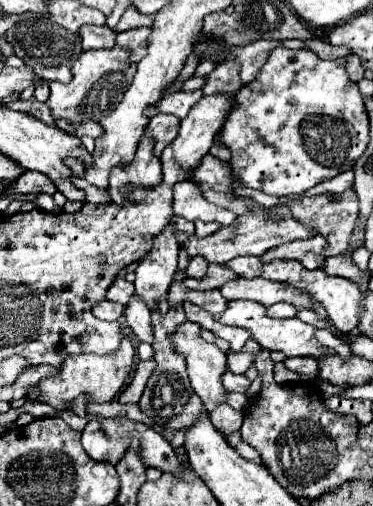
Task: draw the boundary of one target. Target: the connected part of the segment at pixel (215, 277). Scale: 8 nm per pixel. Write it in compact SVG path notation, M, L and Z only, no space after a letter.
M208 265L208 273L202 279L184 279L184 285L188 289L196 289L196 291L208 291L208 289L218 289L218 285L224 285L232 279L236 279L238 275L222 265Z

